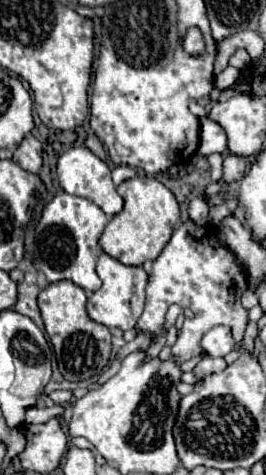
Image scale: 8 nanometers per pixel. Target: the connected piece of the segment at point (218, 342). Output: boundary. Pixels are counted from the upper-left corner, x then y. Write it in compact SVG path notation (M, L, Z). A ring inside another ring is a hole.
M217 325L213 329L209 329L201 341L201 351L205 357L223 357L227 355L229 351L233 351L235 347L235 341L231 337L231 329L225 327L225 325Z

